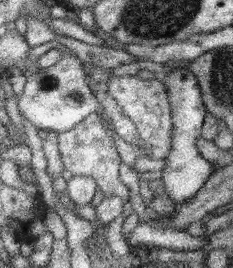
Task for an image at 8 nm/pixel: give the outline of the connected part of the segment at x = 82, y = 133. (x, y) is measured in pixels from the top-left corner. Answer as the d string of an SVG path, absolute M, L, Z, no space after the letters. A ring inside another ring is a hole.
M92 113L79 125L68 132L59 133L59 152L64 169L69 170L72 176L85 176L94 178L98 190L105 197L120 197L129 199L131 196L129 188L119 179L121 159L117 153L116 146L111 142L105 126L101 123L100 116Z

